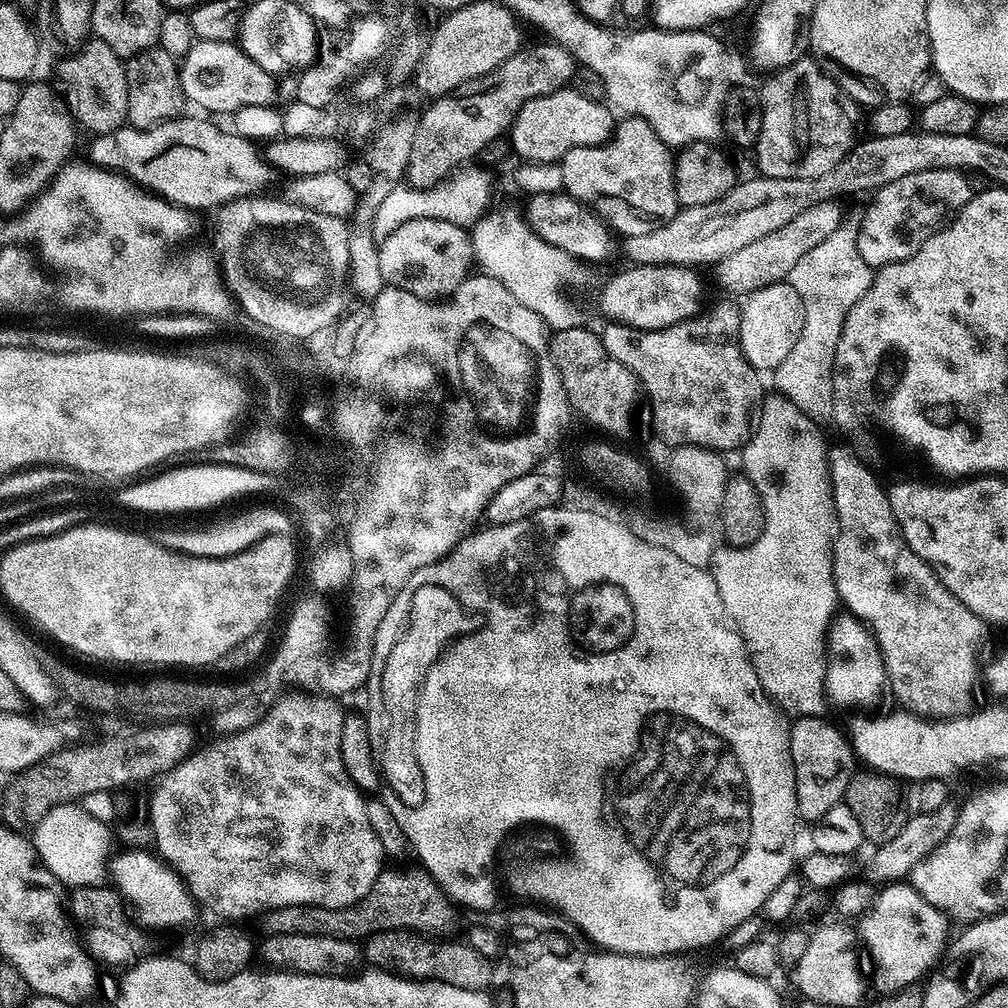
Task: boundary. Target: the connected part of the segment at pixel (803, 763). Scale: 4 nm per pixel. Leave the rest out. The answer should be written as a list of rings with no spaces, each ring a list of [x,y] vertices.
[[[812,716],[801,717],[791,721],[788,741],[790,742],[790,758],[794,766],[794,782],[796,783],[796,810],[801,821],[823,821],[824,815],[836,804],[844,799],[844,791],[854,775],[854,754],[849,743],[844,739],[843,733],[836,730],[832,724],[827,724],[827,719]]]

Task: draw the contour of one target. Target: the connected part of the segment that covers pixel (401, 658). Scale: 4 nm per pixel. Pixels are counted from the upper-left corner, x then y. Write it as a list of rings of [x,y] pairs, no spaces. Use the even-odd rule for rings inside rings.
[[[427,584],[414,590],[412,599],[416,602],[416,624],[407,624],[412,627],[412,632],[406,628],[401,631],[382,672],[382,712],[388,715],[388,733],[384,736],[384,749],[378,752],[378,767],[386,788],[397,796],[395,799],[418,809],[426,798],[426,782],[416,753],[416,703],[420,701],[420,687],[435,662],[432,656],[438,659],[444,653],[440,644],[447,648],[452,643],[448,636],[459,640],[456,632],[467,636],[477,631],[478,623],[477,617],[453,592],[437,584]]]

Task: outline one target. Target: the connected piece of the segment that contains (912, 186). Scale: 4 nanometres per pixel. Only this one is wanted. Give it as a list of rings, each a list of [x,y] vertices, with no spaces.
[[[927,168],[918,174],[906,174],[906,178],[898,178],[898,182],[890,182],[877,189],[871,197],[872,205],[864,212],[860,220],[860,233],[854,236],[860,258],[873,270],[879,270],[886,264],[910,258],[920,249],[922,244],[934,233],[940,231],[956,213],[970,202],[974,188],[968,185],[969,177],[955,168]]]

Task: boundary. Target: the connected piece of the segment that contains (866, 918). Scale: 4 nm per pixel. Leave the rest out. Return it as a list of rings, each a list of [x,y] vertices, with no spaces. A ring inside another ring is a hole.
[[[908,882],[885,883],[872,899],[868,911],[859,917],[859,924],[858,940],[868,947],[868,956],[876,967],[876,988],[880,994],[903,993],[916,986],[912,984],[919,985],[941,963],[950,943],[949,917],[930,906]]]

